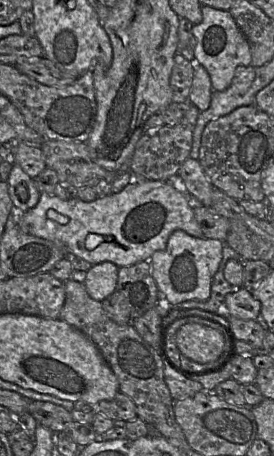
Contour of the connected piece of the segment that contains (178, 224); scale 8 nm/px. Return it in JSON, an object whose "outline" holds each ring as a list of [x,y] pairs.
{"outline":[[[171,177],[168,180],[146,180],[129,184],[118,193],[98,197],[92,202],[83,202],[78,198],[63,200],[54,194],[41,193],[37,205],[20,216],[18,226],[33,236],[60,245],[67,255],[74,255],[92,265],[111,262],[118,268],[131,266],[141,261],[149,261],[156,251],[164,250],[175,230],[183,230],[198,238],[204,237],[195,219],[192,199],[185,191],[182,180]]]}

